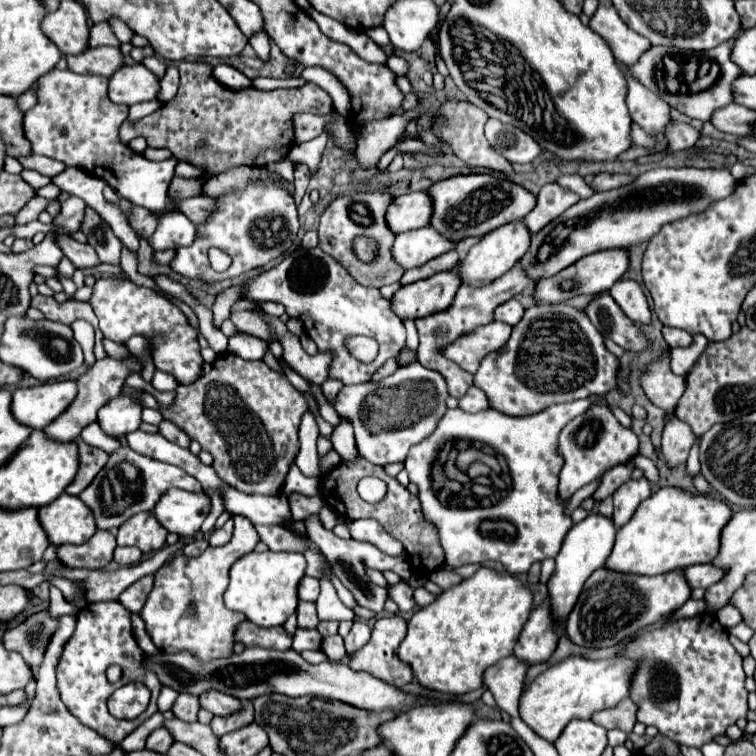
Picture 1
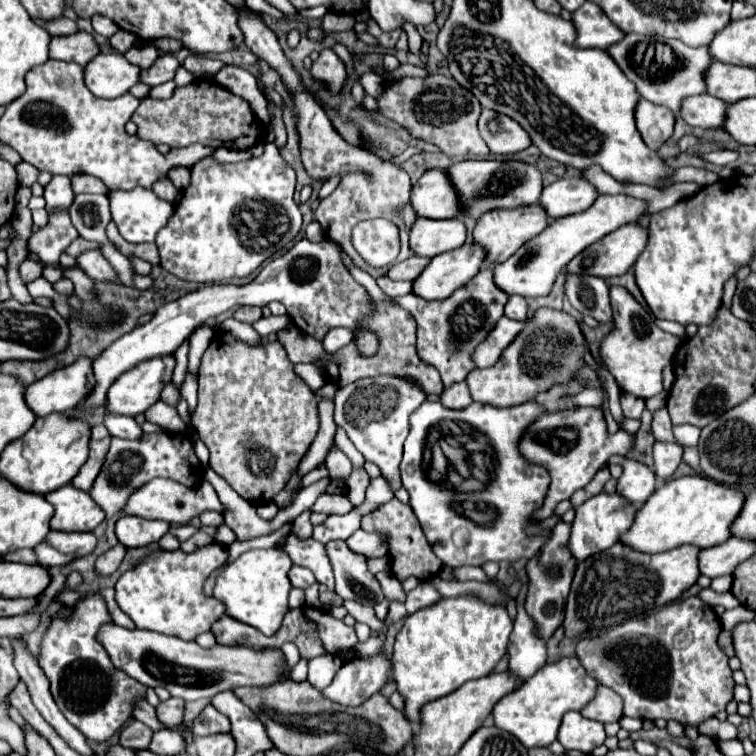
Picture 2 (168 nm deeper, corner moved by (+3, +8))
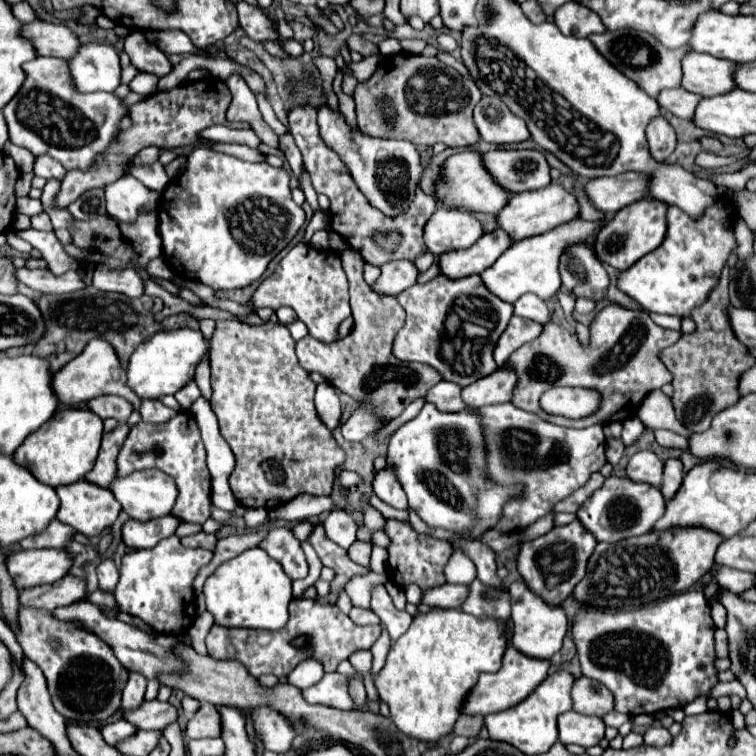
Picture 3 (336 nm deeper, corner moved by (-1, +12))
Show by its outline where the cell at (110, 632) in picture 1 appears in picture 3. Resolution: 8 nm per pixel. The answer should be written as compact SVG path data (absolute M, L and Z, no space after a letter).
M20 604L16 642L20 642L24 654L44 672L52 704L56 712L60 712L66 720L104 722L114 712L118 712L128 672L116 660L112 648L98 636L56 620L52 612L44 612L40 608L24 608Z

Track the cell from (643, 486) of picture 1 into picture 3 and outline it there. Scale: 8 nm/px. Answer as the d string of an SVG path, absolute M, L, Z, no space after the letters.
M650 450L634 454L628 462L628 468L626 468L628 478L638 480L638 482L646 482L652 486L662 484L662 470L664 470L664 462Z

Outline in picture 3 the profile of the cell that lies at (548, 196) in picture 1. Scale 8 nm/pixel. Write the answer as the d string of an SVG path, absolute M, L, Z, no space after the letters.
M628 172L614 178L588 180L584 188L594 206L612 216L620 208L644 198L644 192L648 192L648 178L642 172Z

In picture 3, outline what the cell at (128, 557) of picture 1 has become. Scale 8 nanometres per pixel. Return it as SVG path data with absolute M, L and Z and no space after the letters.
M106 558L98 564L98 590L102 590L104 594L114 594L118 578L120 578L120 574L110 558Z

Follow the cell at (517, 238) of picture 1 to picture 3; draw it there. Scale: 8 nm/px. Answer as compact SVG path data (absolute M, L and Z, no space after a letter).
M548 184L536 192L522 192L522 194L512 194L510 202L498 212L498 226L510 234L512 240L524 240L528 236L544 234L552 228L558 228L560 224L572 222L578 218L578 202L572 192L562 188L560 184Z

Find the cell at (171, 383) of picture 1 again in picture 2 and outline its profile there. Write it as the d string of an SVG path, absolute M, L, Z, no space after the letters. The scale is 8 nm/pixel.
M156 356L136 368L124 372L108 390L106 410L112 414L138 416L152 406L164 388L172 380L174 356Z

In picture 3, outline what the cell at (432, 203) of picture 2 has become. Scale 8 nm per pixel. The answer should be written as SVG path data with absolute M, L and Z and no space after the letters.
M464 150L454 156L450 156L444 164L444 170L440 174L440 180L436 184L438 188L438 200L448 208L466 208L472 212L500 212L504 204L508 204L510 192L504 192L492 176L488 176L488 170L482 162L482 152L476 150Z

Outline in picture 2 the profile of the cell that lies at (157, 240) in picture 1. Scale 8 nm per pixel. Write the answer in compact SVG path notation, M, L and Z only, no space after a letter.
M116 190L108 194L112 220L128 242L154 242L156 234L172 218L174 204L160 200L152 190Z

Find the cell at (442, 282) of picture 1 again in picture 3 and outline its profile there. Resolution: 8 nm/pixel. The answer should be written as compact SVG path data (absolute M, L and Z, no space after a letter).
M496 228L494 232L484 234L470 248L452 250L448 254L442 254L438 258L442 274L446 274L448 278L480 274L488 266L492 266L502 256L502 252L506 252L510 246L512 246L512 238L502 228Z

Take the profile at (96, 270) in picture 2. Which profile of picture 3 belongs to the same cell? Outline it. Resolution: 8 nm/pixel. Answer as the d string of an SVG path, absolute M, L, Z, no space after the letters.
M98 266L94 270L94 286L104 292L120 292L132 298L140 298L144 294L144 280L136 270L108 270Z

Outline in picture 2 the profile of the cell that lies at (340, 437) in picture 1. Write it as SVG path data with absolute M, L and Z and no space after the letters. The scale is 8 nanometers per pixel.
M364 466L354 468L352 474L350 474L350 478L346 480L346 490L344 490L344 494L348 496L348 500L354 506L358 506L358 504L364 502L364 492L366 492L368 484L370 484L370 478L366 474L366 468Z

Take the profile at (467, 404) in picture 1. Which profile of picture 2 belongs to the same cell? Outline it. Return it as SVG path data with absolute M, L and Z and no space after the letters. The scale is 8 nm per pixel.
M460 382L460 384L454 384L450 388L444 388L440 402L446 408L454 408L454 410L466 408L468 404L472 404L472 396L468 392L468 384L466 382Z

